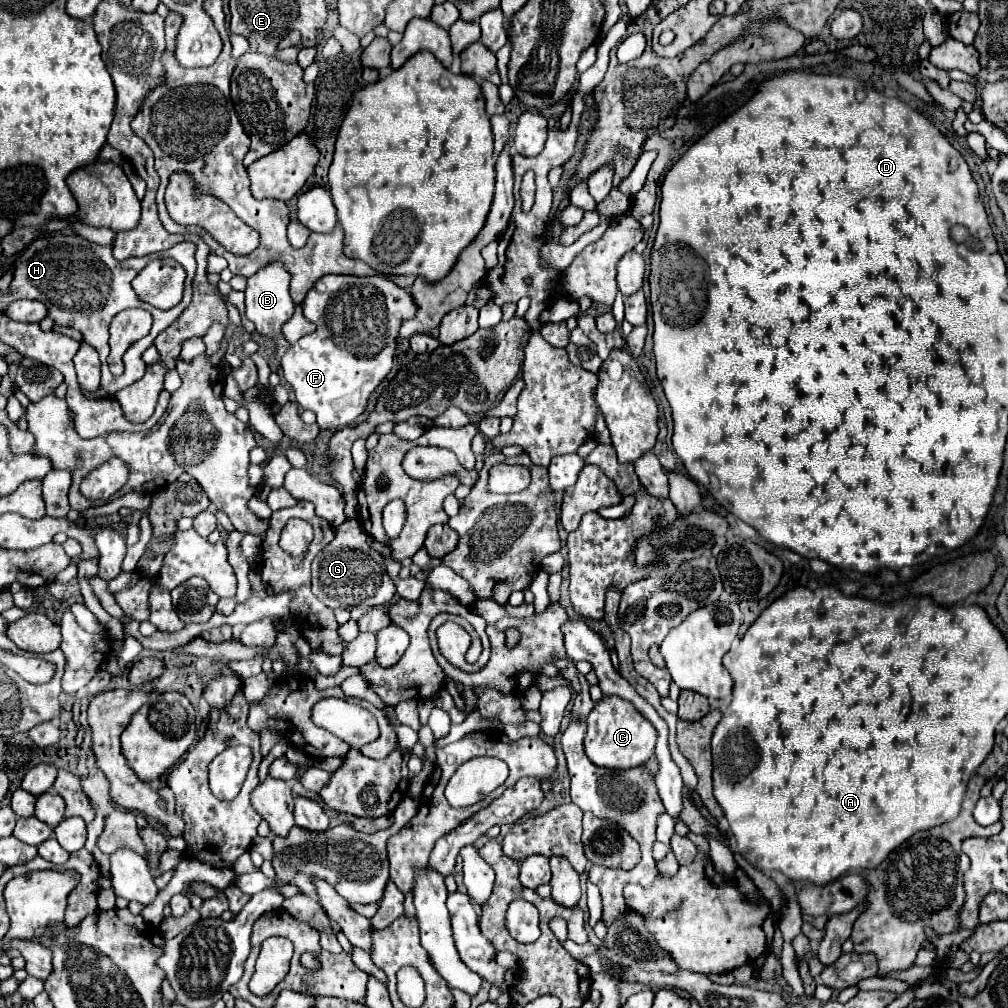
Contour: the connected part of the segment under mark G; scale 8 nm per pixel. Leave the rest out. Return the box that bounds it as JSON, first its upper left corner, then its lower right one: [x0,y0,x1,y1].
[312,520,396,610]

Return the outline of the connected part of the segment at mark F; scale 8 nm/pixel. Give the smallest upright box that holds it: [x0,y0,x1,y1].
[280,274,416,428]

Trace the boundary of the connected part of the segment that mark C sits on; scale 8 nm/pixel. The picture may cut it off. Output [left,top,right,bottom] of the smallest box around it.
[584,696,656,768]

